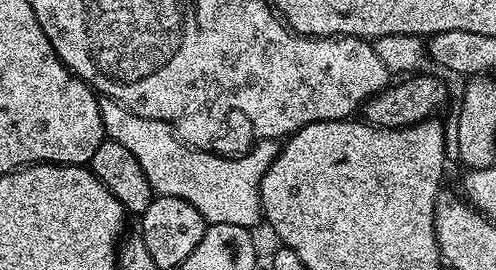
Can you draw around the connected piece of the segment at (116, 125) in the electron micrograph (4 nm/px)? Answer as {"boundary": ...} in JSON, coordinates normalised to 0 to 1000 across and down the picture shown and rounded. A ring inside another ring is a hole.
{"boundary":[[[202,367],[204,452],[214,515],[244,526],[292,630],[300,689],[315,726],[373,733],[385,763],[397,763],[419,833],[468,830],[488,844],[512,848],[530,796],[526,763],[526,659],[542,615],[563,581],[567,544],[558,519],[514,519],[508,548],[492,578],[464,593],[433,563],[409,563],[383,548],[355,504],[345,463],[329,444],[284,437],[268,422],[234,370]]]}

